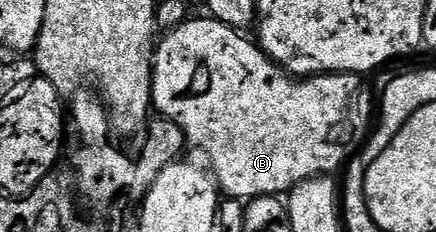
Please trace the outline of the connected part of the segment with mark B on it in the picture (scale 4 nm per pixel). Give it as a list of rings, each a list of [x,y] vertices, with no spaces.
[[[190,17],[156,43],[153,59],[153,106],[156,113],[177,122],[186,135],[201,134],[201,150],[209,157],[208,165],[216,174],[220,189],[230,199],[285,196],[308,178],[332,175],[332,170],[339,169],[345,158],[341,129],[349,118],[349,105],[362,79],[356,74],[296,78],[271,61],[252,37],[233,30],[217,18],[204,17]]]

